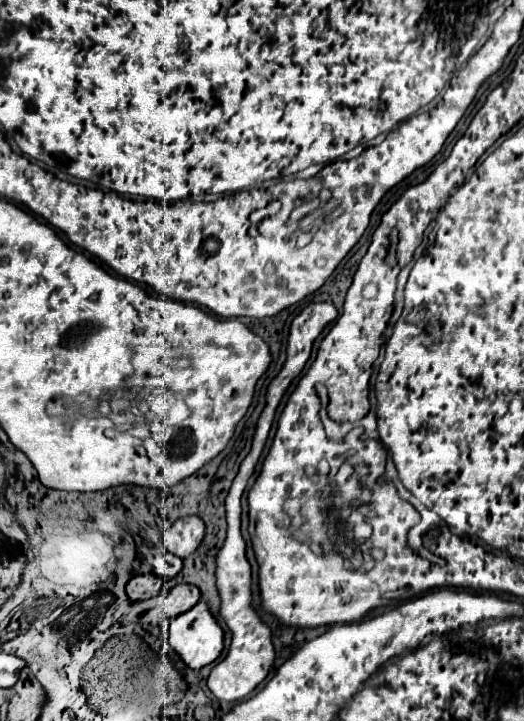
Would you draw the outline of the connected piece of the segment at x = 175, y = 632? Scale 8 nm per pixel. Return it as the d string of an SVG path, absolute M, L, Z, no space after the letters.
M200 601L170 623L170 645L192 669L202 669L220 657L224 631L206 601Z

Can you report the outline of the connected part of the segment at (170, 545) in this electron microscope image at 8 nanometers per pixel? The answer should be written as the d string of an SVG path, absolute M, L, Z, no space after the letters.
M190 515L190 517L182 517L178 519L164 535L164 543L166 543L166 549L170 553L174 553L176 557L180 559L186 559L188 555L192 555L198 545L202 543L206 535L206 527L204 527L204 521L196 515Z

